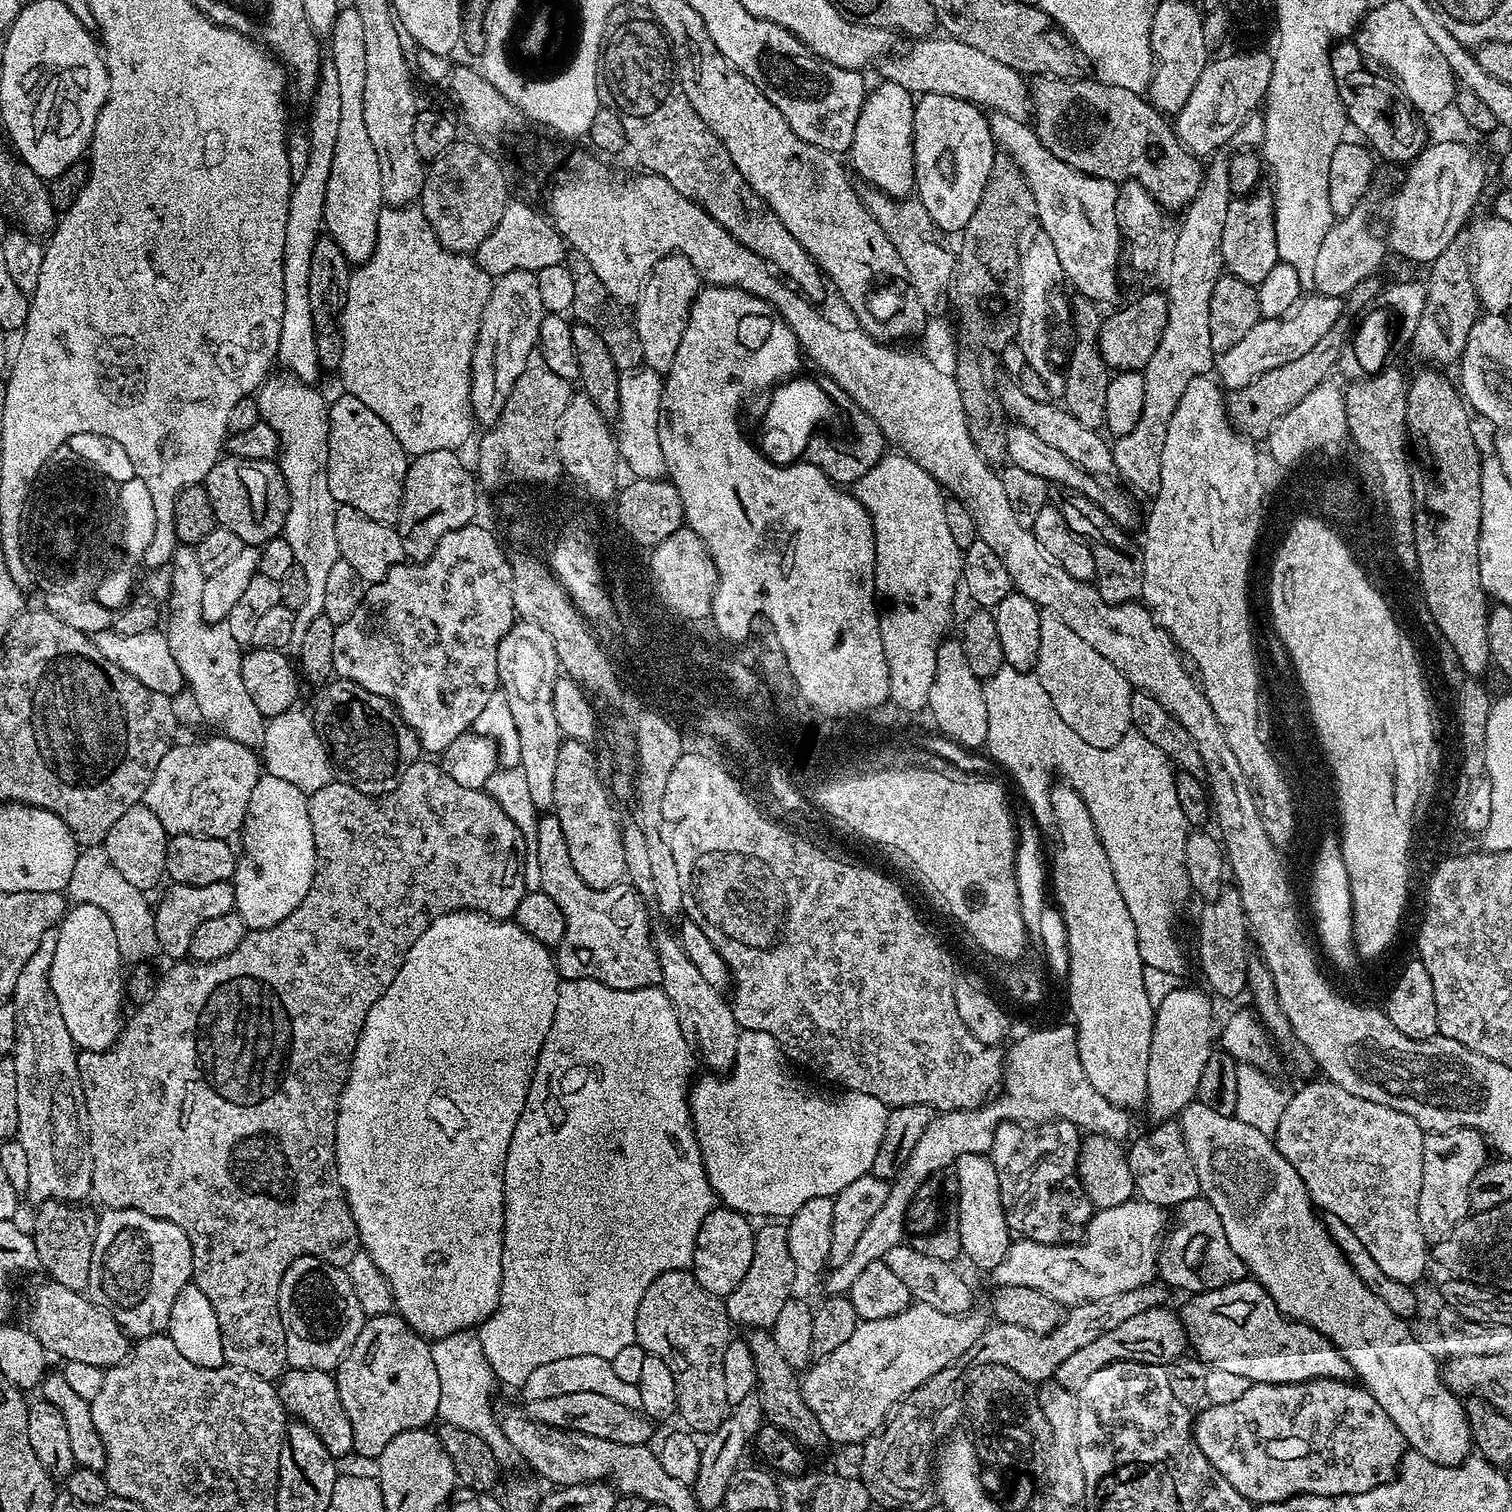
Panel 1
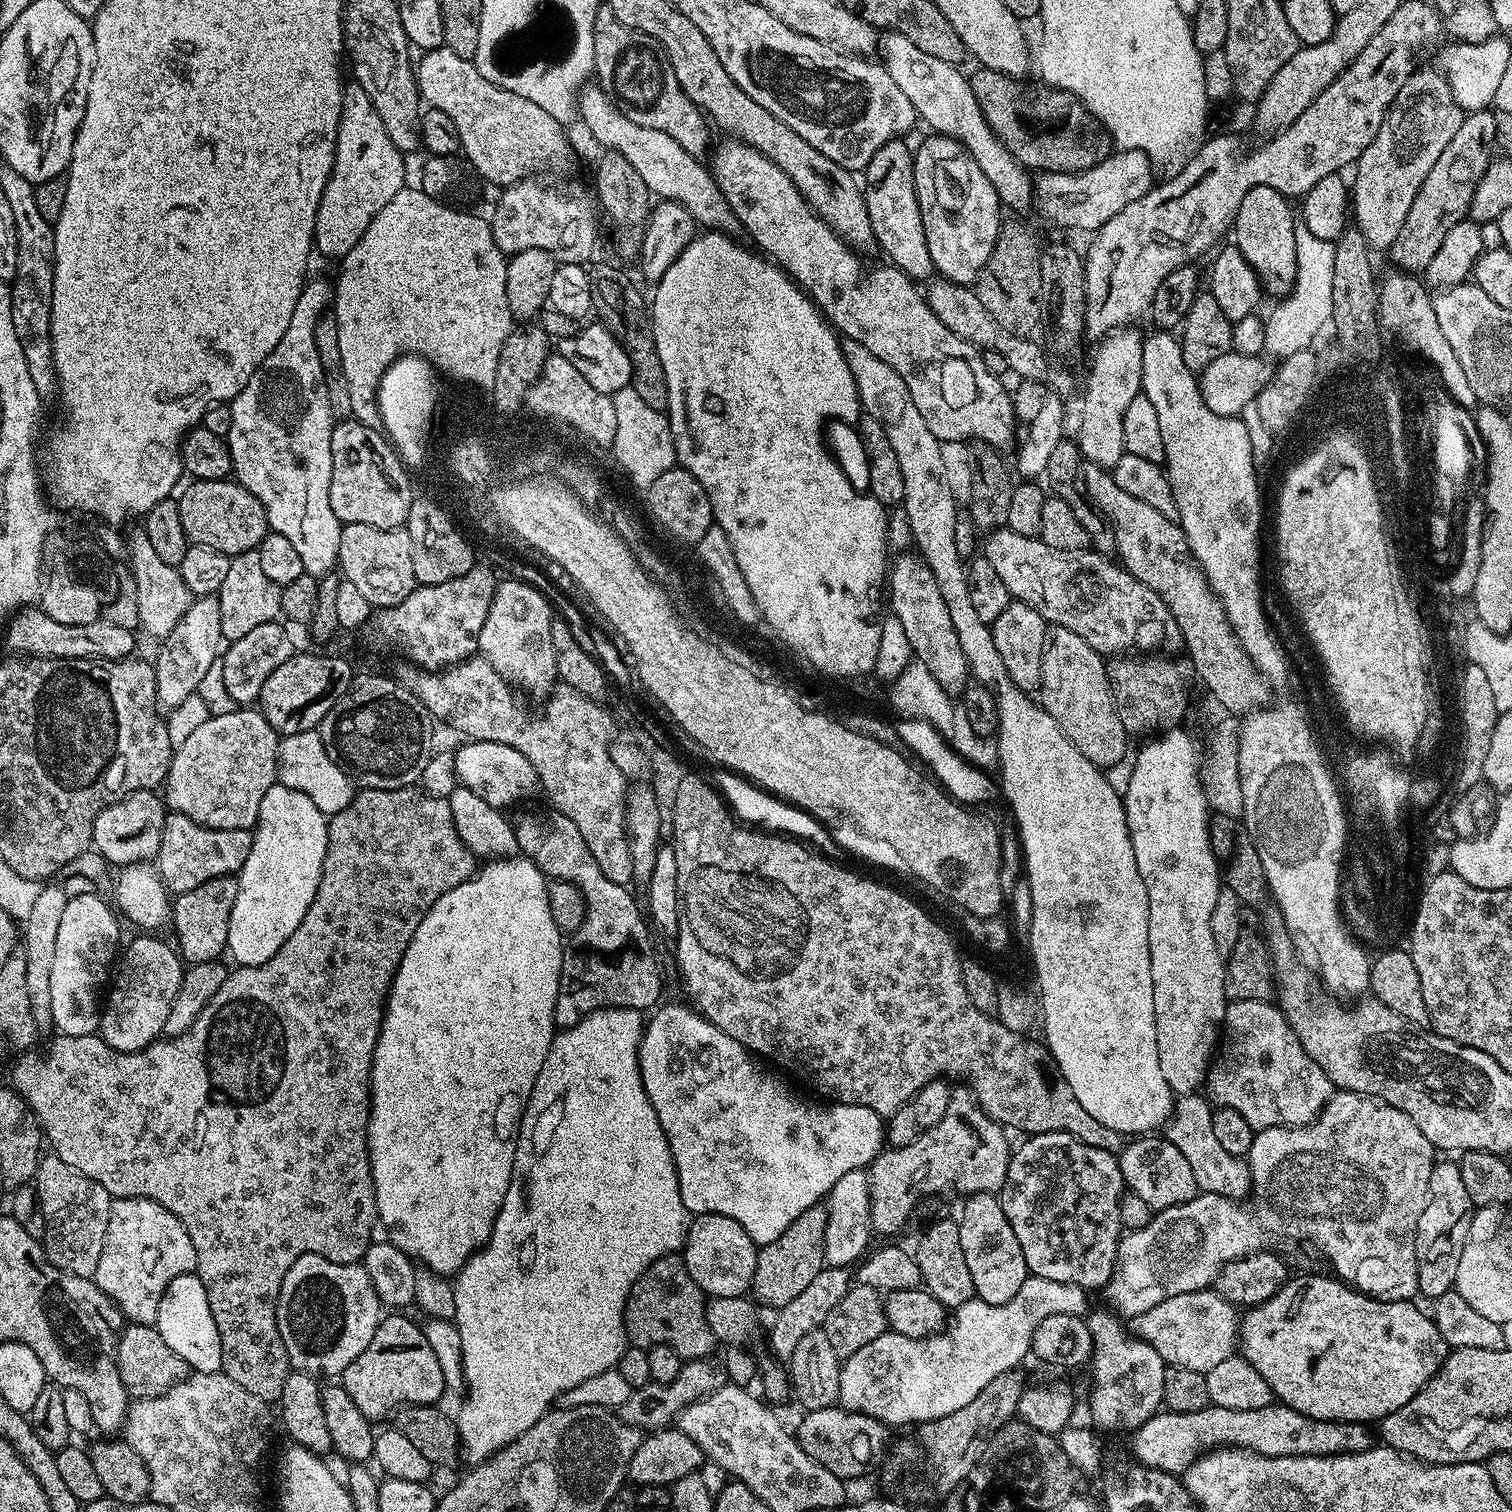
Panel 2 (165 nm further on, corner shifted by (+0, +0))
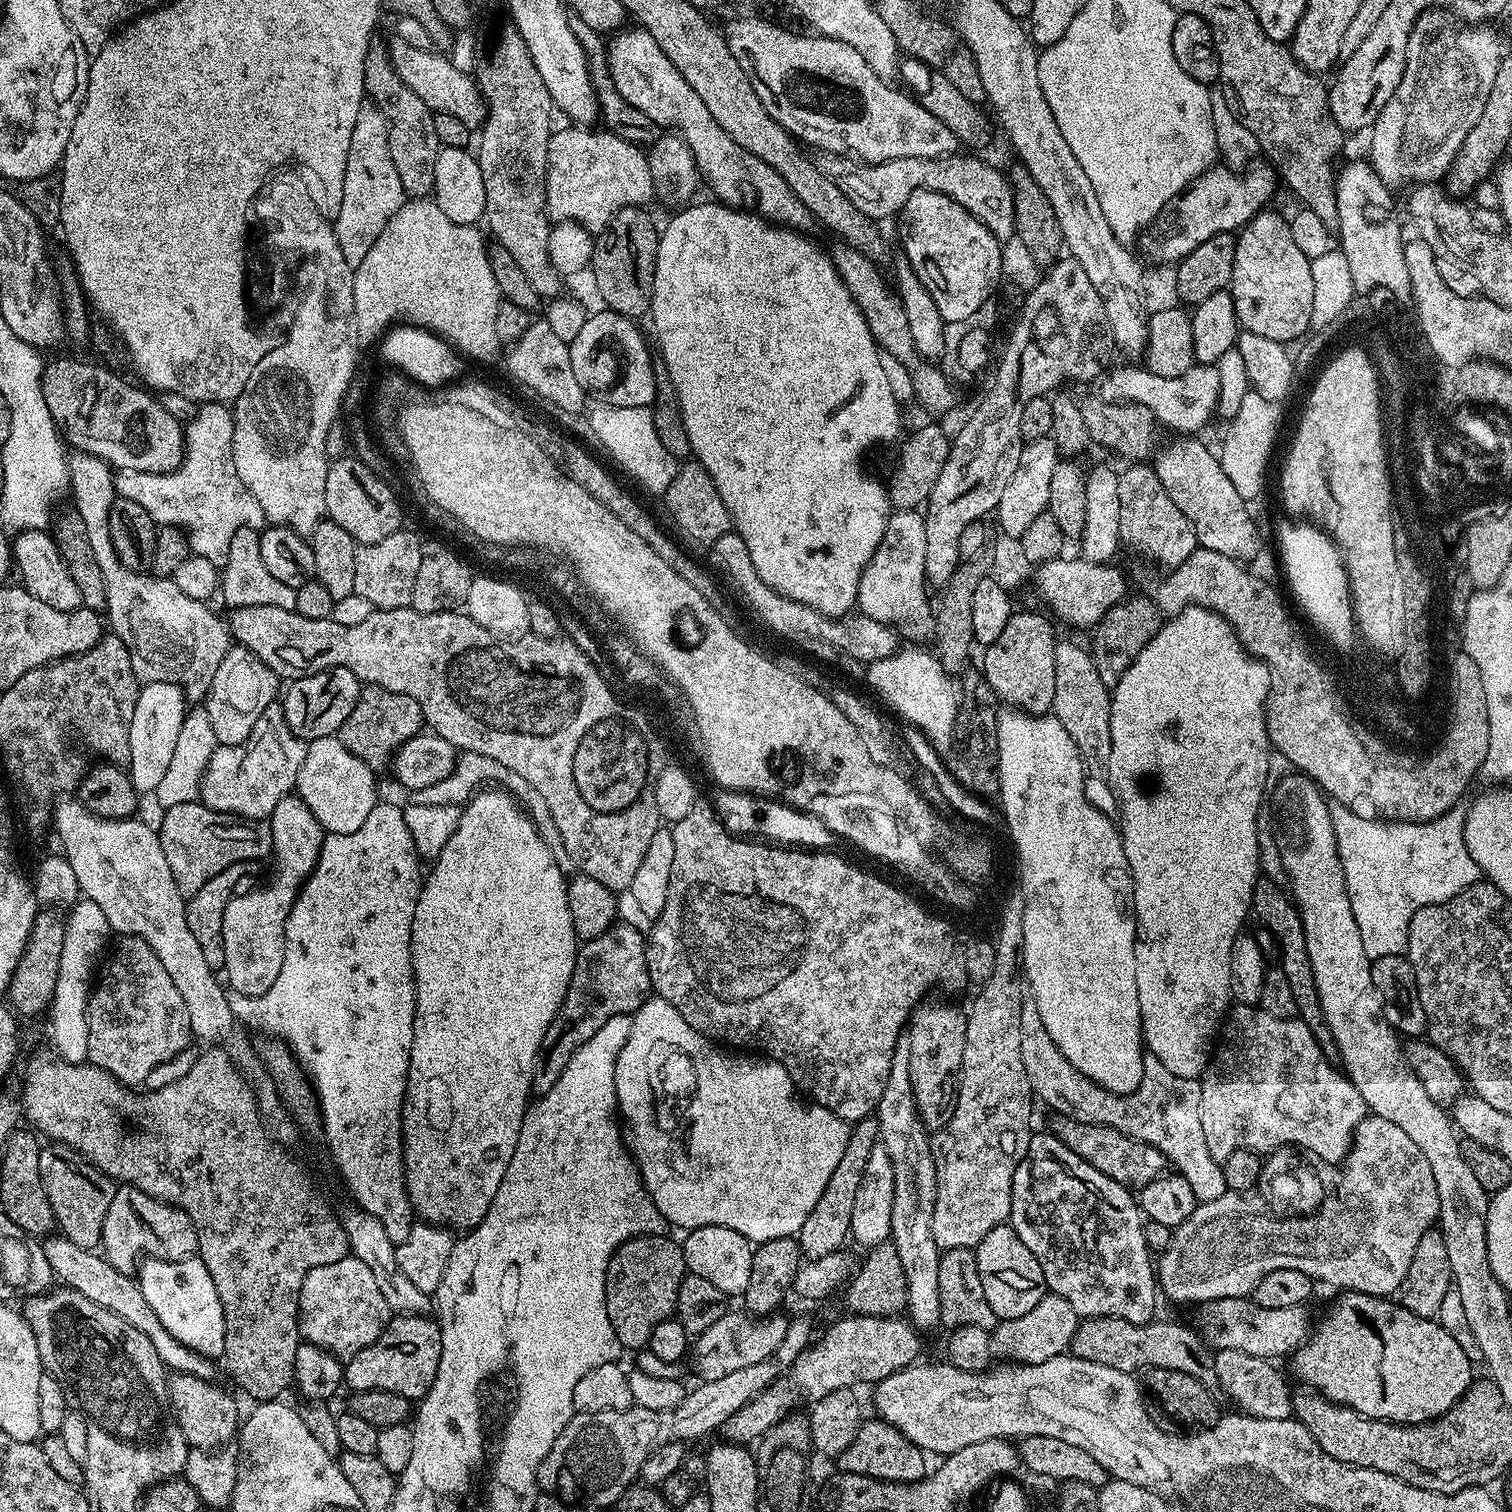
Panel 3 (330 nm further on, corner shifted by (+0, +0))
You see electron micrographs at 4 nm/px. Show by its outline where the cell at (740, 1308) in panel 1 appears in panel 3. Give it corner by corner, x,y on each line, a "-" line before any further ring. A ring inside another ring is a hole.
875,1119
858,1120
851,1125
846,1150
842,1150
842,1158
838,1161
838,1166
834,1166
834,1174
830,1174
830,1182
826,1182
826,1190
822,1190
822,1198
818,1198
818,1202
814,1202
814,1210
810,1210
806,1222
802,1222
800,1227
798,1247
800,1255
805,1261
826,1258
826,1254
834,1254
845,1247
844,1239
847,1241
852,1231
850,1214
854,1210
854,1198
858,1198
858,1186
862,1186
862,1174
866,1170
866,1161
870,1158
870,1150
874,1150
879,1139
880,1125
876,1123

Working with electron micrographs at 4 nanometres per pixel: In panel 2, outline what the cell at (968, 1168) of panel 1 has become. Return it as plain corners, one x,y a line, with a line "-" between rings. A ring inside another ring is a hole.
973,1192
965,1200
968,1201
958,1215
959,1237
975,1295
988,1304
1010,1302
1010,1298
1022,1290
1022,1282
1026,1282
1030,1274
1022,1246
1018,1246
1018,1238
1014,1238
1014,1226
1010,1226
999,1199
993,1193

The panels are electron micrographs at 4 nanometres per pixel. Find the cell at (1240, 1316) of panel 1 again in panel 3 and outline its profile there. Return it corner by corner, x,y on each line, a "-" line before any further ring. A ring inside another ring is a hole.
1345,1291
1341,1296
1344,1297
1333,1302
1332,1309
1321,1318
1320,1325
1317,1328
1315,1325
1314,1331
1308,1339
1290,1357
1292,1372
1304,1383
1301,1385
1305,1389
1319,1392
1330,1402
1354,1410
1360,1416
1369,1416
1371,1420
1386,1420
1390,1424
1427,1424
1428,1421
1437,1420
1439,1416
1446,1414
1446,1410
1450,1410
1460,1401
1462,1394
1474,1382
1474,1375
1472,1376
1474,1364
1473,1361
1468,1359
1468,1356
1462,1350
1462,1346
1458,1346
1458,1342
1454,1342
1454,1338
1450,1338
1450,1334
1446,1334
1446,1330
1441,1324
1435,1319
1427,1320
1410,1310
1406,1310
1392,1298
1350,1291

